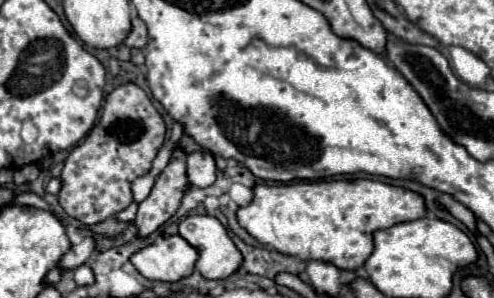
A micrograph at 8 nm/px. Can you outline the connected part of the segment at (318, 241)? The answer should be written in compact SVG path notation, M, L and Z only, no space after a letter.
M337 179L337 181L315 181L315 183L295 183L295 185L255 185L253 201L237 211L239 223L255 237L259 243L285 253L295 255L303 261L319 259L335 263L341 269L355 271L363 267L373 251L373 233L379 229L393 227L403 221L415 221L425 217L425 199L403 187L387 185L373 179Z

